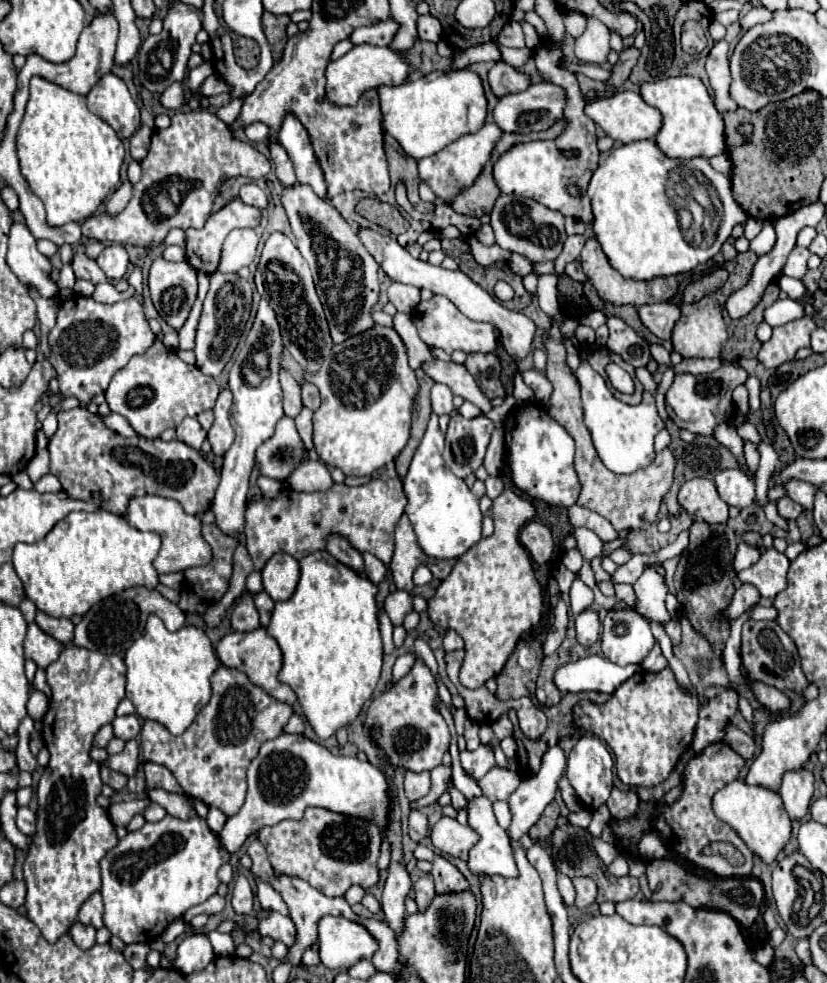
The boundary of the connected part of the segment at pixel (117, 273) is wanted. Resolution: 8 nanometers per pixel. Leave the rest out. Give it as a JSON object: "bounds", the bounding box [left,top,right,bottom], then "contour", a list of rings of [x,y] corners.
{"bounds":[97,244,129,280],"contour":[[[109,244],[97,256],[97,264],[107,274],[107,278],[121,280],[123,274],[127,272],[127,264],[129,264],[129,256],[127,256],[125,246],[121,246],[121,244]]]}

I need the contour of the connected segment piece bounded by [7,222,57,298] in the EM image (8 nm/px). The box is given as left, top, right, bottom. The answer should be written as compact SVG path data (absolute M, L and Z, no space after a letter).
M15 222L11 226L7 264L25 286L35 286L43 298L53 298L57 294L57 284L49 276L51 264L41 256L33 234L23 222Z

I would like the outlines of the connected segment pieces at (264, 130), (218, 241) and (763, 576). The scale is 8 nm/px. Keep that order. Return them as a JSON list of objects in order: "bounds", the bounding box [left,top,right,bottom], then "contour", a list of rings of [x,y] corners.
[{"bounds":[245,122,269,142],"contour":[[[253,122],[245,126],[245,134],[251,142],[267,142],[269,140],[269,128],[261,122]]]},{"bounds":[185,198,261,274],"contour":[[[231,198],[221,210],[213,212],[207,220],[207,224],[197,230],[197,228],[189,228],[185,230],[185,256],[187,256],[187,262],[197,270],[197,272],[203,272],[203,274],[211,274],[213,270],[217,270],[219,266],[219,258],[221,258],[221,246],[223,246],[223,238],[233,230],[233,228],[255,228],[261,220],[261,212],[259,209],[249,206],[249,204],[243,204],[241,198]]]},{"bounds":[737,548,789,598],"contour":[[[769,548],[763,552],[761,560],[747,570],[741,570],[737,576],[741,582],[753,584],[763,598],[775,598],[787,584],[785,576],[789,570],[789,560],[785,554]]]}]

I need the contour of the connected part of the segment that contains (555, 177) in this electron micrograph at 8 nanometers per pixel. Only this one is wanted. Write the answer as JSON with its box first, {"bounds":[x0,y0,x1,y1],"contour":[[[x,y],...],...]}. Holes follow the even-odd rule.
{"bounds":[493,40,599,224],"contour":[[[543,40],[543,44],[535,50],[533,58],[545,80],[549,80],[553,84],[561,84],[565,88],[565,92],[567,92],[565,118],[569,120],[569,126],[555,140],[537,140],[537,142],[513,146],[509,152],[505,152],[505,156],[501,156],[497,160],[497,164],[493,166],[493,176],[503,194],[527,196],[551,210],[561,212],[563,216],[571,216],[585,224],[593,224],[593,212],[591,212],[591,200],[587,196],[587,186],[589,186],[591,174],[599,162],[595,122],[583,112],[585,98],[579,88],[575,72],[571,72],[563,66],[563,62],[565,62],[563,50],[551,40]],[[567,150],[575,150],[577,156],[567,158],[565,156]]]}

